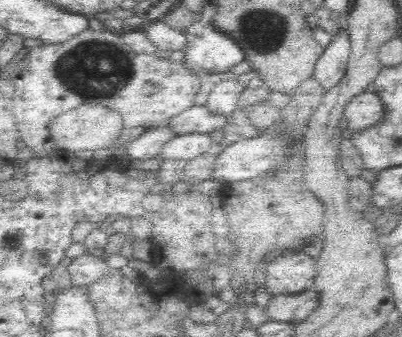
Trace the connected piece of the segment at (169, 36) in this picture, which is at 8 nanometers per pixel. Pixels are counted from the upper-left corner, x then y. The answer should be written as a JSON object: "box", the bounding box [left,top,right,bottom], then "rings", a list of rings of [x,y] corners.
{"box":[138,19,187,55],"rings":[[[161,19],[154,22],[140,22],[138,26],[159,49],[161,55],[167,55],[172,51],[184,51],[187,43],[184,32],[167,25]]]}

